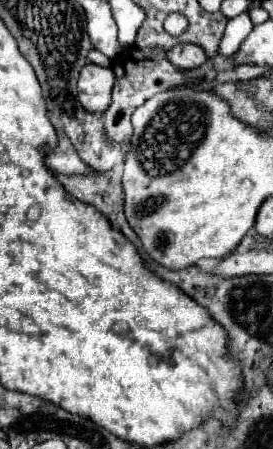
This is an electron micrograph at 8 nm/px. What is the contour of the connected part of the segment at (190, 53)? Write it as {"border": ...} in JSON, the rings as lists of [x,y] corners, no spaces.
{"border":[[[179,44],[179,46],[173,46],[167,52],[167,58],[169,58],[169,62],[173,62],[173,66],[177,66],[181,70],[199,68],[207,60],[203,48],[201,46],[195,46],[195,44]]]}

